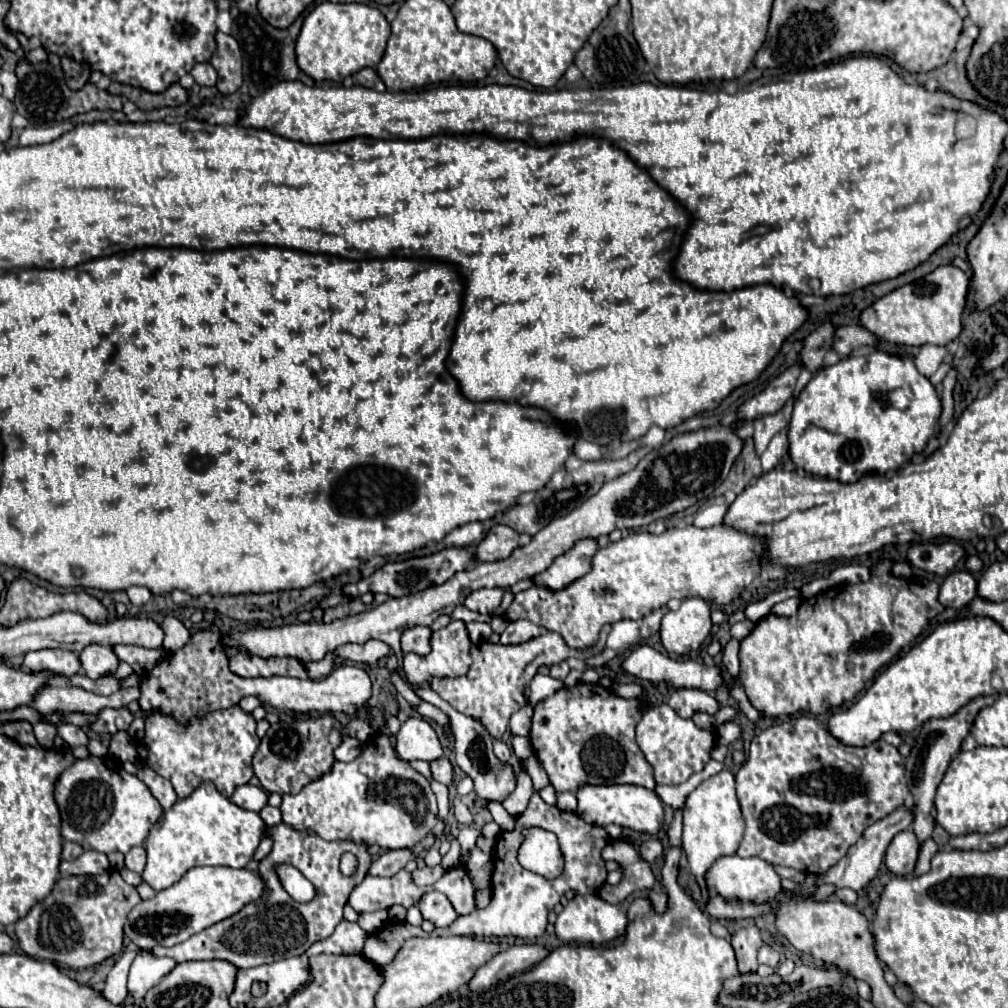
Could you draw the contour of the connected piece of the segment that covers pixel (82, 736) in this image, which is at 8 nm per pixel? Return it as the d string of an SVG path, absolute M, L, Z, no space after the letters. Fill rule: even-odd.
M62 723L62 725L58 727L58 735L60 735L70 747L78 747L78 745L86 745L86 743L88 743L86 733L84 733L80 727L70 725L70 723Z

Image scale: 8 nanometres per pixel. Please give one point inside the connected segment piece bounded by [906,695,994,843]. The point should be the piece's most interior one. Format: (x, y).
(939, 739)

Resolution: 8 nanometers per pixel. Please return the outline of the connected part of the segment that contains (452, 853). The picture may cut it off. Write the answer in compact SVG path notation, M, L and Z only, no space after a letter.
M452 841L452 849L450 849L448 855L444 855L444 859L442 859L442 867L444 867L444 869L458 867L458 865L460 865L460 853L462 853L460 845L458 845L456 841Z

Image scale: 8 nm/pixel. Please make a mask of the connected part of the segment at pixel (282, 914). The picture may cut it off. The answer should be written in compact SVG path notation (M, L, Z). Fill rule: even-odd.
M286 823L268 827L268 837L272 839L272 851L270 855L266 855L260 865L258 865L258 875L264 881L264 895L248 905L244 905L236 915L192 935L188 941L178 943L174 947L154 947L152 953L156 957L172 957L176 963L184 963L184 961L194 961L194 959L224 959L234 963L238 969L250 969L250 967L258 967L262 963L272 963L272 961L280 961L280 959L288 959L288 957L296 957L302 955L312 943L326 939L328 935L332 935L332 931L336 929L336 925L344 919L342 909L348 903L348 895L352 893L352 889L366 877L368 867L372 865L372 855L368 853L368 845L364 843L352 843L352 841L326 841L320 839L320 835L316 835L314 831L298 831L294 827L288 827ZM342 853L354 853L358 857L358 873L352 877L344 877L338 869L340 857ZM280 861L286 861L290 865L294 865L296 869L302 871L302 875L314 885L316 889L316 897L308 903L298 903L292 897L288 897L288 893L282 889L282 885L276 881L274 875L274 865L278 865Z

